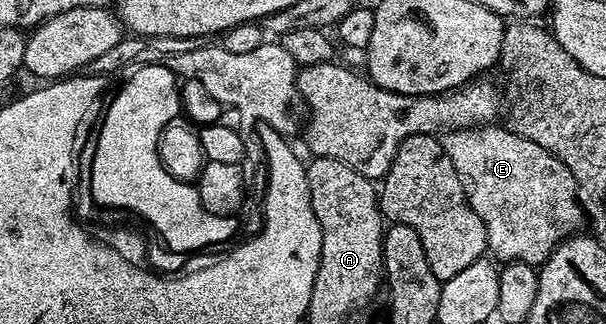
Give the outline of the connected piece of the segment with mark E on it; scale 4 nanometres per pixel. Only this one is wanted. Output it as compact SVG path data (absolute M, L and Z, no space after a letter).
M499 123L477 125L473 129L453 129L442 134L443 149L461 179L468 203L473 211L477 211L481 223L485 223L488 250L492 254L495 252L494 256L503 263L520 261L542 267L559 244L578 234L582 225L584 228L585 214L579 206L575 180L569 167L545 151L545 147L533 143L533 139L525 139L520 133L507 129L502 129Z

